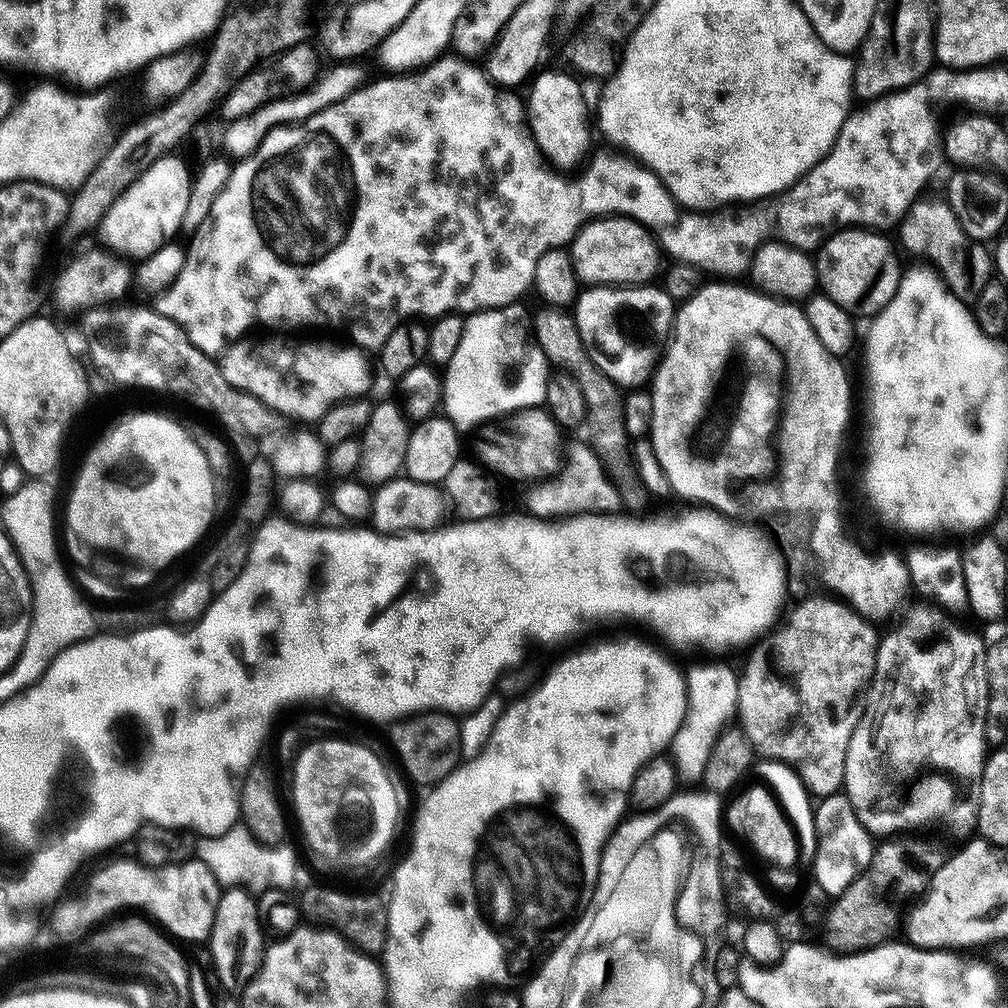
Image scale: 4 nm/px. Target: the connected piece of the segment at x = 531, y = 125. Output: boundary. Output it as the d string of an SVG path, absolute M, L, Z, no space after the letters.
M537 71L527 85L527 88L529 87L528 100L526 96L528 128L532 132L532 140L540 149L541 156L557 169L569 170L568 168L574 167L576 163L579 165L593 147L592 132L588 129L588 104L584 101L583 90L580 89L581 81L571 71L544 71Z

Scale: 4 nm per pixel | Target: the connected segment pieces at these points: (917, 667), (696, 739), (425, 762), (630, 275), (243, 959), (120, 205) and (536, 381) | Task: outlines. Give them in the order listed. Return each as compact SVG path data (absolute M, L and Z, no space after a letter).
M931 602L920 603L924 604L914 605L888 633L880 636L876 669L866 689L864 713L846 754L843 791L854 806L858 820L876 838L888 838L888 808L884 812L872 812L872 804L876 804L876 796L888 796L892 792L892 780L904 780L920 764L944 764L944 768L956 768L962 774L961 781L976 782L990 748L986 735L990 727L986 640L963 628L951 611Z
M696 664L685 673L688 692L688 712L683 724L676 731L670 745L670 752L676 765L677 773L684 779L699 781L704 774L706 762L714 742L725 726L737 713L737 690L739 677L724 664Z
M421 712L395 721L392 728L392 748L404 767L404 772L416 784L435 786L445 780L462 760L460 750L460 720L447 712Z
M605 216L589 220L577 232L570 245L573 270L577 281L584 286L644 286L656 271L659 273L661 249L658 247L653 235L647 228L637 224L635 220L628 220L625 216Z
M229 888L221 891L220 901L214 914L212 933L208 935L206 947L212 955L211 966L221 979L221 986L229 992L239 993L258 974L264 961L266 929L260 922L257 897L246 888Z
M176 154L158 158L139 176L114 206L106 210L104 220L98 229L98 236L104 239L103 247L121 257L139 262L154 254L163 244L173 239L175 232L182 229L182 214L186 214L186 201L190 198L193 173L188 164L179 160Z
M509 306L506 308L487 308L484 312L471 313L464 321L464 330L462 332L462 342L458 342L458 350L454 350L454 358L450 358L450 362L446 366L448 373L442 376L442 412L447 416L457 428L467 430L475 424L484 424L487 420L492 420L495 416L504 416L507 412L511 414L519 414L527 408L538 408L544 404L544 395L546 394L546 386L550 375L550 365L548 359L542 354L542 350L537 346L536 341L530 331L529 325L526 323L526 316L519 312L519 307Z

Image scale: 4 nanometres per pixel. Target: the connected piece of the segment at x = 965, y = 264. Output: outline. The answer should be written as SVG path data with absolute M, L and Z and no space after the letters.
M917 198L908 208L908 213L898 225L900 232L899 247L909 252L912 256L921 256L929 260L941 280L947 284L948 289L962 301L975 302L978 294L993 279L994 260L983 243L971 240L962 230L954 210L948 205L947 199L924 200Z

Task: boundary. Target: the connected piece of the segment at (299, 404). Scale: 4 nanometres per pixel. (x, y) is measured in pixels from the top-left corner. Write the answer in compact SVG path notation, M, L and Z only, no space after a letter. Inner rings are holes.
M236 342L223 353L224 377L230 386L246 392L266 407L293 420L319 421L326 408L349 398L360 398L372 384L372 372L364 361L365 355L354 346L335 348L332 344L256 344L247 348L244 342Z

